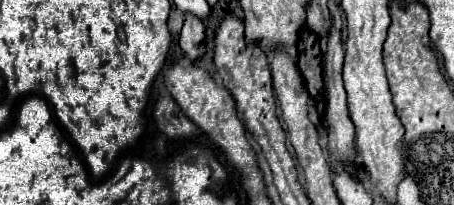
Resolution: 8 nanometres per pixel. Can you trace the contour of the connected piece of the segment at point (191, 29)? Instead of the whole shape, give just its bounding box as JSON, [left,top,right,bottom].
[180,16,206,62]

